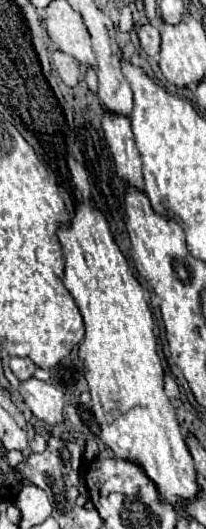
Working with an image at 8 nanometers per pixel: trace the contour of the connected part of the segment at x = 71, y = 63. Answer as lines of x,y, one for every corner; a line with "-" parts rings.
56,50
52,54
52,64
58,72
58,76
64,80
66,86
76,86
78,84
78,76
80,76
80,70
78,70
78,64
72,56

